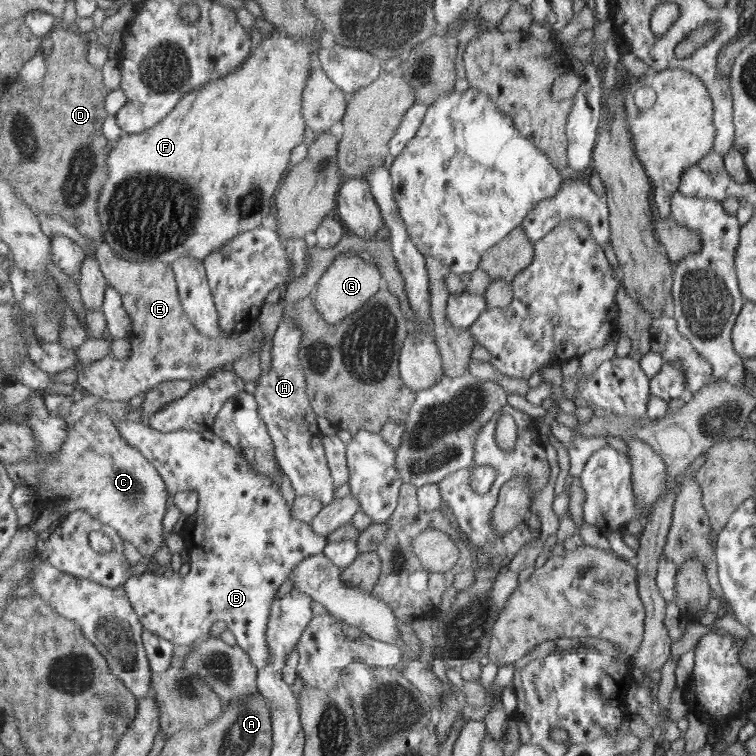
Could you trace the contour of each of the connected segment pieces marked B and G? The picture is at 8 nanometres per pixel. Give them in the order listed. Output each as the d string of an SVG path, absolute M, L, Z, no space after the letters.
M123 421L119 423L118 429L122 432L122 436L126 438L127 443L134 445L135 448L139 449L155 465L159 474L166 481L171 494L195 490L200 496L197 512L187 518L181 532L183 538L187 540L186 550L189 550L191 560L189 562L190 569L187 574L185 576L180 576L179 573L173 572L170 577L165 577L162 574L157 575L155 572L147 570L143 572L142 575L135 575L128 578L127 582L124 584L128 599L130 599L134 605L135 612L138 613L145 630L149 630L150 632L165 638L165 640L173 642L176 647L187 647L194 645L199 640L208 636L211 626L215 624L215 620L222 620L234 634L236 645L241 646L241 648L249 654L251 664L253 664L259 671L263 670L263 668L267 668L267 666L271 664L271 648L267 645L267 629L270 622L271 607L274 603L275 596L277 596L277 590L279 590L279 586L281 586L285 580L289 580L291 571L293 571L294 568L302 562L302 560L324 552L325 547L329 543L327 541L327 537L315 532L311 523L306 523L302 520L296 519L292 515L292 507L287 505L285 498L283 498L283 496L281 496L281 492L279 492L280 482L272 480L270 476L265 476L262 472L257 472L256 468L246 460L246 456L244 456L242 452L237 452L237 450L233 449L227 441L223 440L223 437L219 437L218 433L215 433L213 430L197 431L193 429L181 429L164 433L153 428L151 425L147 426L142 422L135 423L131 421Z
M353 252L339 255L312 292L315 308L329 324L341 323L343 319L354 312L362 311L366 304L369 304L369 301L384 288L383 280L383 274L371 260L363 260Z

